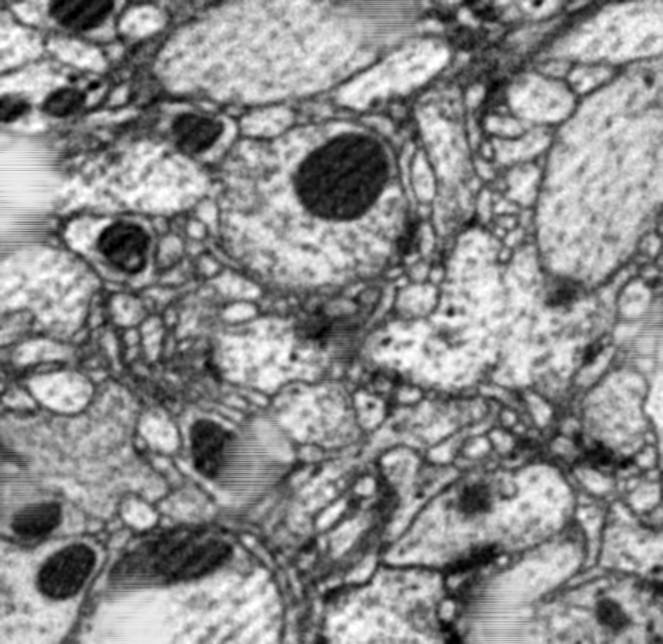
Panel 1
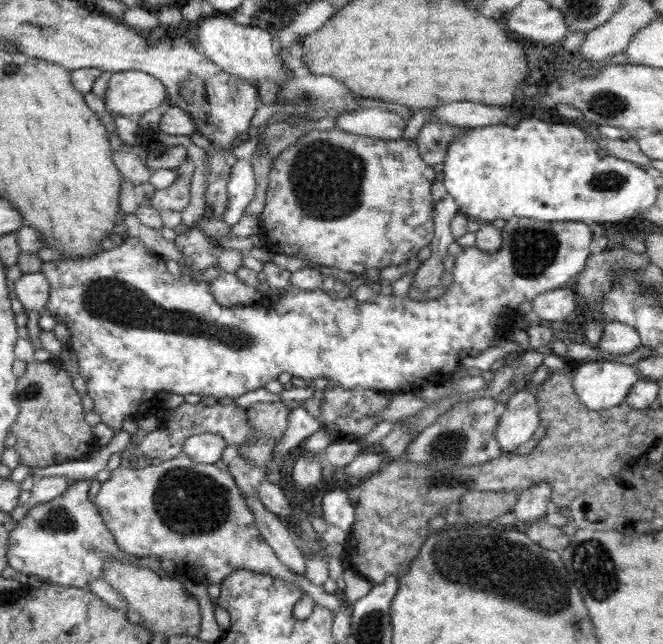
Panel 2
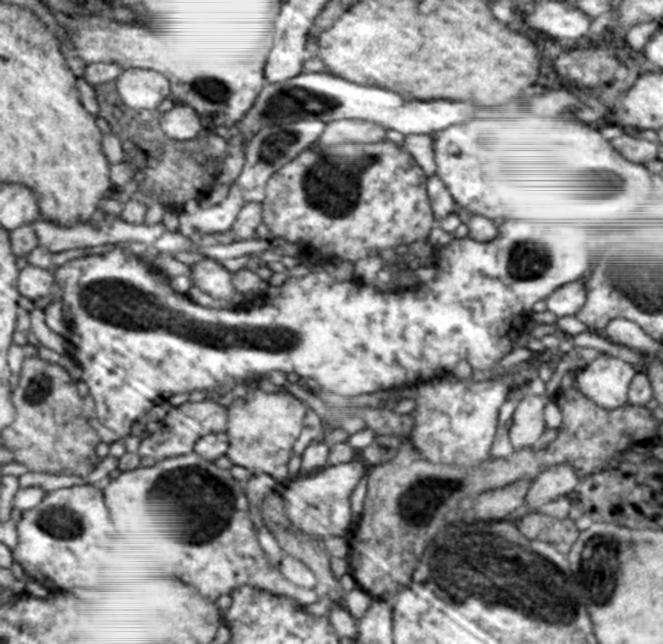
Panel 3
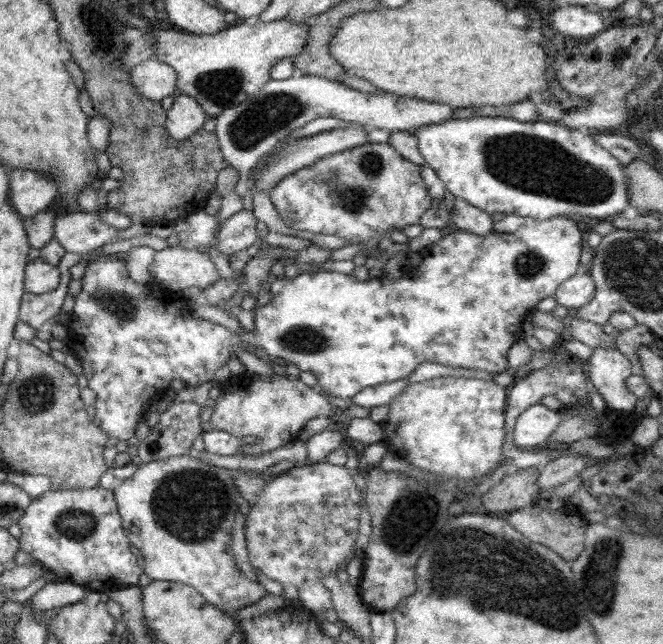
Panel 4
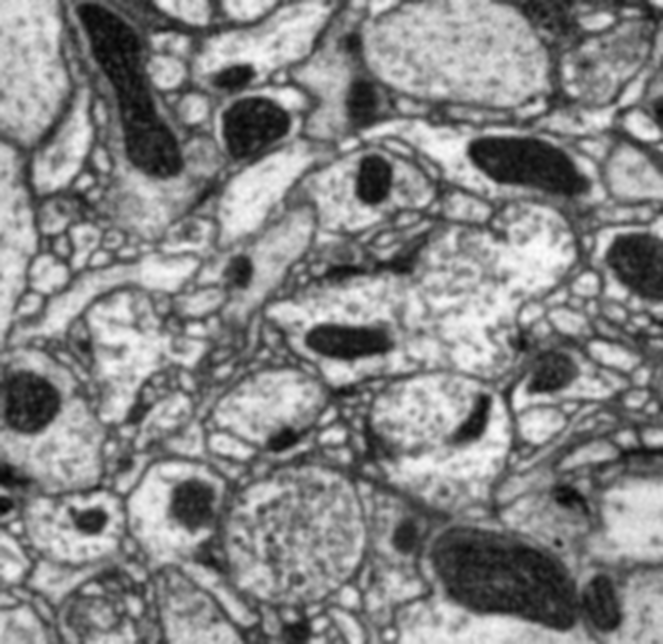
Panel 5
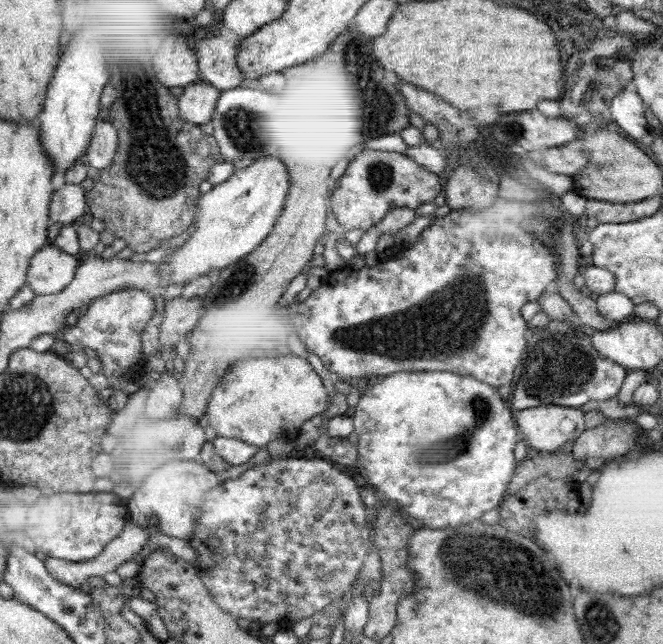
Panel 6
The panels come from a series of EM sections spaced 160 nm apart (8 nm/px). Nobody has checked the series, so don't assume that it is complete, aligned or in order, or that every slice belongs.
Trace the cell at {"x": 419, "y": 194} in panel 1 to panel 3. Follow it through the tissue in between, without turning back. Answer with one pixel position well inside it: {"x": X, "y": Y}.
{"x": 197, "y": 217}

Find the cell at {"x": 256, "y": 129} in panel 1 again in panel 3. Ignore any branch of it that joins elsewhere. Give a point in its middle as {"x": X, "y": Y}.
{"x": 342, "y": 131}

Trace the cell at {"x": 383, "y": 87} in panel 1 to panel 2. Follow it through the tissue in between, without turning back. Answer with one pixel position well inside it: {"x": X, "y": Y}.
{"x": 248, "y": 52}

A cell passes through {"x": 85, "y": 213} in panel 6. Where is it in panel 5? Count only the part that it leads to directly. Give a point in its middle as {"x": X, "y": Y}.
{"x": 55, "y": 214}

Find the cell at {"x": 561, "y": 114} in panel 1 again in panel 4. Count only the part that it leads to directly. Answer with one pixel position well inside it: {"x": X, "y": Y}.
{"x": 154, "y": 80}

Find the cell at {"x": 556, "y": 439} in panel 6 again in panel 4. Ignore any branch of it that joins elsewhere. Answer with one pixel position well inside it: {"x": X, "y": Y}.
{"x": 534, "y": 426}

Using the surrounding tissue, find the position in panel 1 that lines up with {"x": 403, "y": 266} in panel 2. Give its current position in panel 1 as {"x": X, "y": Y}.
{"x": 259, "y": 266}

